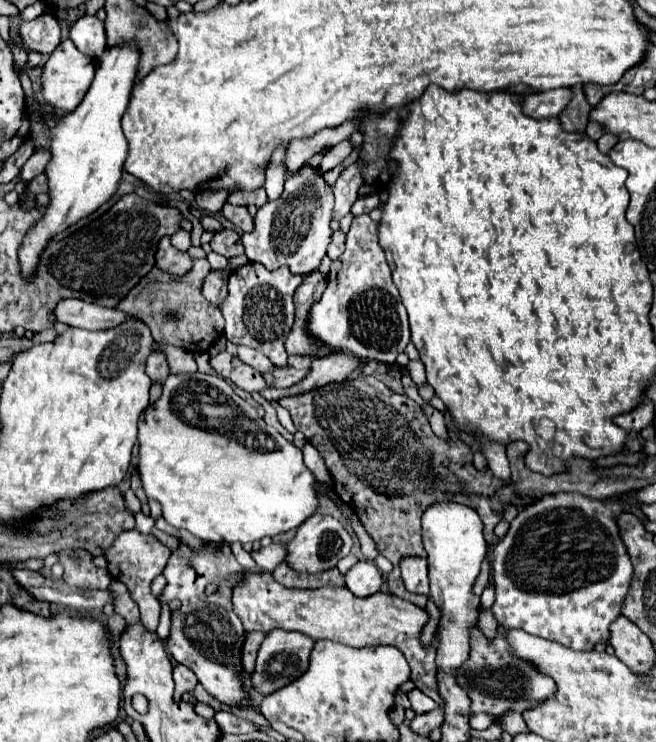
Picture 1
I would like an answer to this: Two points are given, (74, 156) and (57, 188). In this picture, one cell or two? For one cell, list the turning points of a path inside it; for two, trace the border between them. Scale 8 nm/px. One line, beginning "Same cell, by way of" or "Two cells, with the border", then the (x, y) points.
Same cell, by way of (70, 172)

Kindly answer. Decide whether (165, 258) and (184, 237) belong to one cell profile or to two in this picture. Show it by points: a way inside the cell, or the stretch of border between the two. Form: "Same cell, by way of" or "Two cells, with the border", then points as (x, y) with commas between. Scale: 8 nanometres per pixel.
Two cells, with the border (171, 237), (171, 243), (174, 248), (177, 248), (182, 252), (187, 252)

